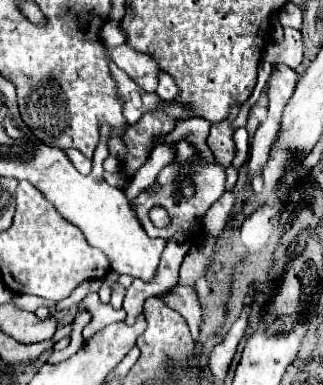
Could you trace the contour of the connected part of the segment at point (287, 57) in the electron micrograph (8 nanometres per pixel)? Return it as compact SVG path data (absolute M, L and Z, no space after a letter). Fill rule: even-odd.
M284 27L283 32L285 32L283 42L269 44L265 48L263 60L269 64L287 64L289 68L295 70L301 64L301 56L303 56L301 32L291 27Z

